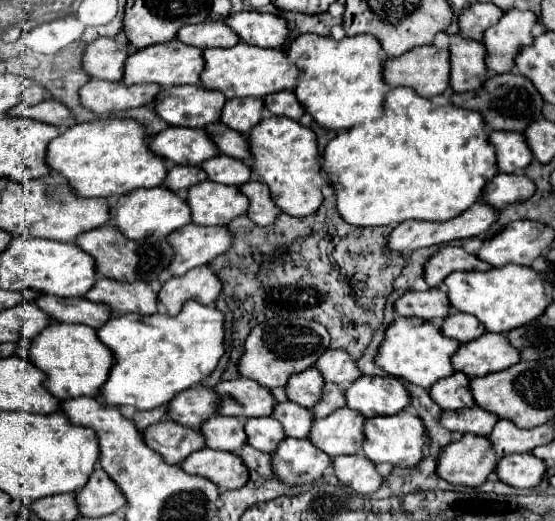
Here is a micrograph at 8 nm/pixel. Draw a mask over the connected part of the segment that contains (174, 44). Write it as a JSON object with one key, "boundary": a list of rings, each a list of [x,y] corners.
{"boundary":[[[169,40],[163,44],[147,46],[143,50],[133,52],[123,66],[123,84],[159,84],[159,86],[183,86],[197,84],[199,74],[203,72],[203,52],[195,50],[195,46],[183,46],[179,40]]]}

